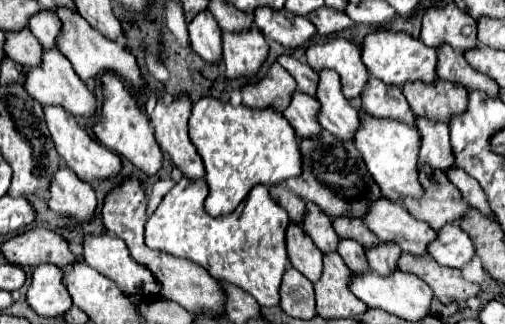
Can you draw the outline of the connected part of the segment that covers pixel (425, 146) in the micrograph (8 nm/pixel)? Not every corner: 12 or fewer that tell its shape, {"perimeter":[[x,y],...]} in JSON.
{"perimeter":[[417,118],[429,166],[451,168],[449,126]]}

